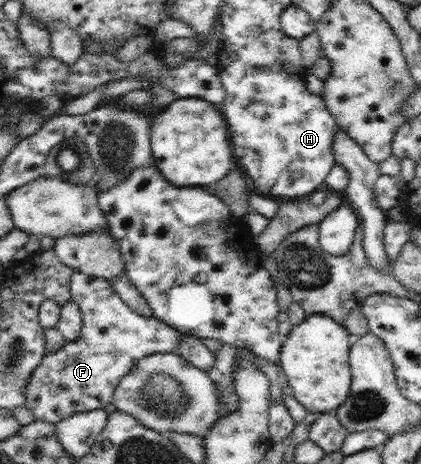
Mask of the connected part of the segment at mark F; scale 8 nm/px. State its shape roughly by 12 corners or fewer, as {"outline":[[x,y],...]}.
{"outline":[[74,270],[80,337],[47,353],[25,390],[37,421],[112,403],[141,359],[181,333]]}

